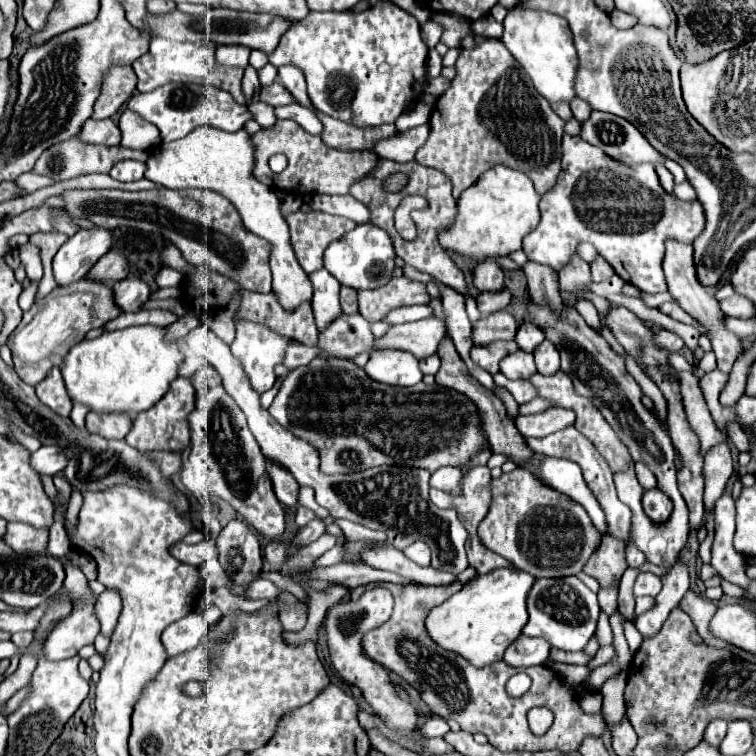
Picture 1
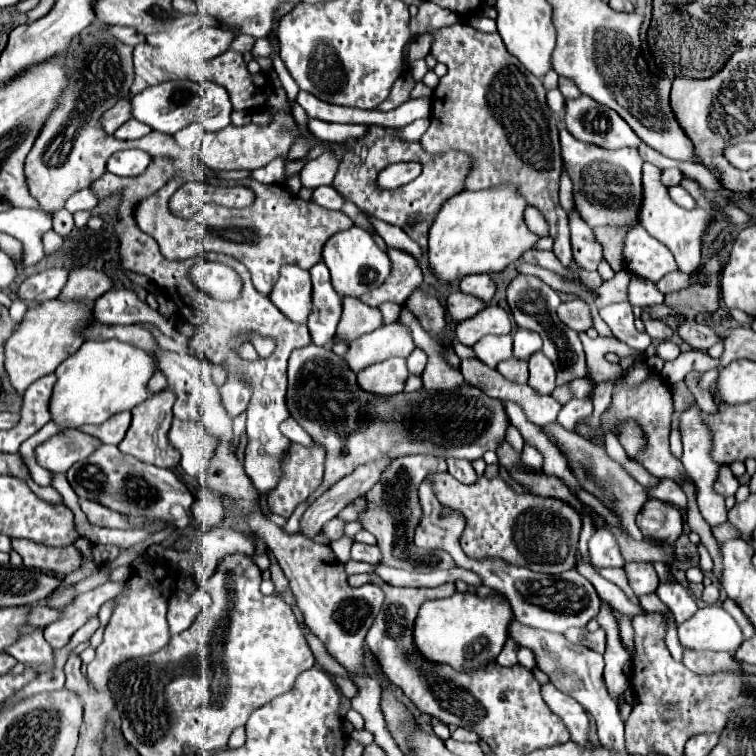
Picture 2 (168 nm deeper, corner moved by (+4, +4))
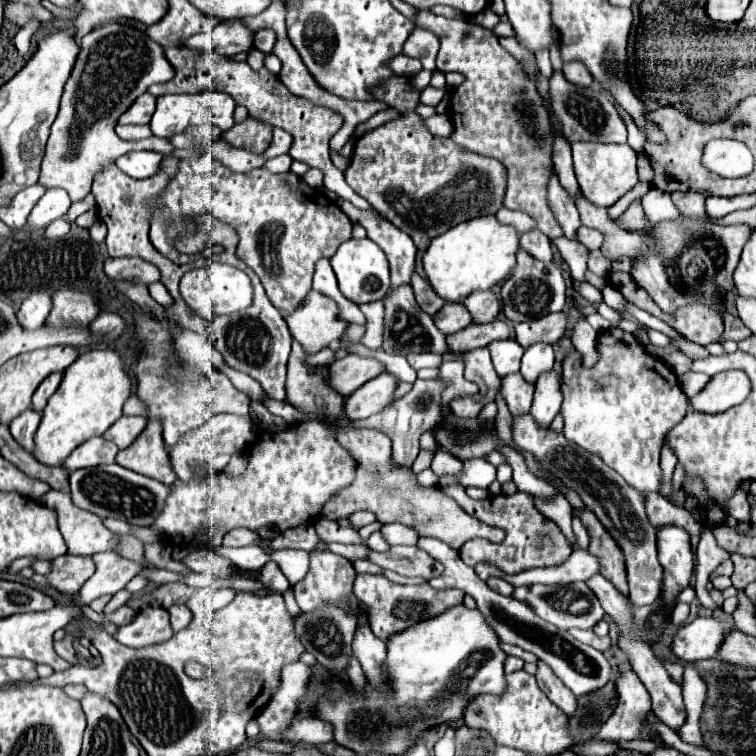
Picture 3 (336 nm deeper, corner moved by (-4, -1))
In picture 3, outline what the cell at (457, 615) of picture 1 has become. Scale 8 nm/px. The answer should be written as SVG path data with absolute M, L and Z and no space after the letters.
M456 605L432 619L412 625L404 633L398 633L396 637L392 637L392 641L388 641L386 645L388 645L388 659L386 659L388 679L384 681L382 691L392 689L394 695L390 701L384 699L384 693L374 693L374 689L366 685L366 691L368 691L366 701L360 699L356 691L350 689L350 691L344 691L340 699L328 699L328 703L326 699L320 701L316 711L318 717L334 725L334 741L348 749L354 749L354 753L358 755L366 755L368 751L378 751L384 755L402 755L402 749L406 749L406 741L410 741L414 733L422 733L424 729L440 723L460 721L462 709L466 707L466 701L470 701L470 697L476 697L480 693L500 695L502 689L506 687L506 679L504 679L506 653L500 647L500 639L496 631L490 627L484 615L480 615L478 609Z

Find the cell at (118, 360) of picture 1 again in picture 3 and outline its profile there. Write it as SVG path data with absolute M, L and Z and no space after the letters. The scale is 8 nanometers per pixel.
M114 349L84 351L66 371L60 387L48 399L42 411L42 423L36 431L36 459L44 465L58 467L80 443L102 435L114 421L122 417L122 407L132 393L132 379L120 353Z

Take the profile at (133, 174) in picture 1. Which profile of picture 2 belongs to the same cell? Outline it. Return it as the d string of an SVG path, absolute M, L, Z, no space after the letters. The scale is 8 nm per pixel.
M120 150L110 156L106 170L116 176L138 176L148 168L150 160L144 150Z

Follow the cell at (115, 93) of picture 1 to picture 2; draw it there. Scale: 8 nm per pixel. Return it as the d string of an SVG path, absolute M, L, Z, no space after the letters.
M110 32L80 34L80 44L66 58L66 70L70 72L70 88L58 98L58 108L46 118L42 132L38 134L30 154L24 160L24 174L30 194L46 212L56 212L64 208L64 202L78 190L88 188L106 172L106 160L116 150L140 148L150 156L178 158L180 148L174 138L160 132L150 132L144 138L122 142L102 128L98 128L98 118L104 110L112 108L118 100L130 96L130 86L134 82L134 62L132 46L114 40Z

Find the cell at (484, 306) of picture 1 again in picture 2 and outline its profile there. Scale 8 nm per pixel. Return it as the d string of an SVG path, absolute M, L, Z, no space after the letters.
M452 292L446 300L446 320L450 324L462 322L462 320L468 320L470 316L474 316L476 312L480 312L482 308L484 308L484 304L478 298L464 294L464 292Z

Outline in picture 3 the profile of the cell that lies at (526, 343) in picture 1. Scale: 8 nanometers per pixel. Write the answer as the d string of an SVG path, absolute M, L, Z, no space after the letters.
M534 343L524 351L520 373L526 381L536 383L538 375L544 371L550 371L554 365L554 351L548 343Z

